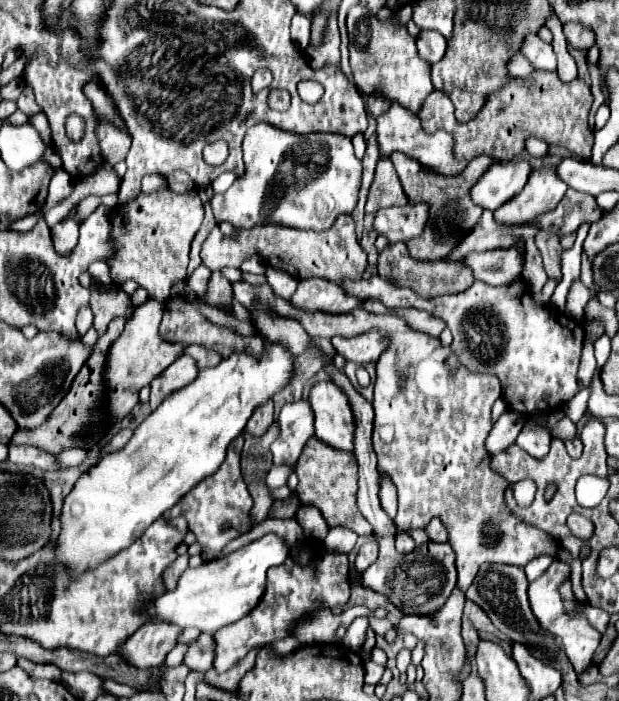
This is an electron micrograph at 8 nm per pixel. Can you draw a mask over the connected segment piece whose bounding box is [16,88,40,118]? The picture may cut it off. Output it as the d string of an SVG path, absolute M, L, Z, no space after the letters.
M24 88L20 100L16 102L18 104L18 110L22 110L24 114L28 114L28 118L32 118L34 114L40 112L40 106L36 106L36 100L34 100L34 92L30 88Z

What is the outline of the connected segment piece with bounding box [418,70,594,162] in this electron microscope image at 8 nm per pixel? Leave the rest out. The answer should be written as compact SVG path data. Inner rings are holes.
M536 70L530 80L510 80L500 92L488 98L484 110L470 124L460 124L454 118L454 106L446 94L434 90L419 111L418 117L426 133L446 130L454 136L456 158L472 160L478 154L494 156L498 160L512 160L524 150L524 140L536 136L548 144L566 146L570 152L580 156L584 162L592 156L594 132L588 128L588 114L592 106L590 88L582 80L572 80L570 84L560 82L556 72Z

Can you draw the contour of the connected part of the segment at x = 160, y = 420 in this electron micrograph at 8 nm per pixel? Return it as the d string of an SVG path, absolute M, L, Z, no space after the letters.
M264 344L262 354L250 356L246 352L232 352L214 368L202 370L190 386L170 394L132 434L130 442L114 452L106 454L90 472L82 474L64 500L60 514L62 532L56 542L56 556L68 568L72 576L84 574L96 568L112 554L128 548L136 542L144 530L170 510L186 492L190 492L200 480L214 474L226 458L226 446L242 434L246 422L254 410L282 392L296 374L296 356L282 344Z

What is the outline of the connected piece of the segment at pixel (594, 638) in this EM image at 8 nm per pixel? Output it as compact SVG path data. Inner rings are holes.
M554 560L554 562L550 564L550 568L548 568L540 578L536 578L536 580L530 584L528 596L530 596L532 612L534 612L534 616L538 618L540 626L542 626L544 630L548 630L550 634L562 638L564 652L566 652L568 660L572 662L576 674L580 674L584 668L590 666L592 656L594 656L594 652L596 652L596 648L598 648L598 644L600 644L602 634L588 624L588 620L586 620L586 616L582 614L582 610L574 610L574 612L564 610L562 598L560 598L560 584L570 578L570 572L572 572L572 570L570 570L570 564L560 562L560 560Z

